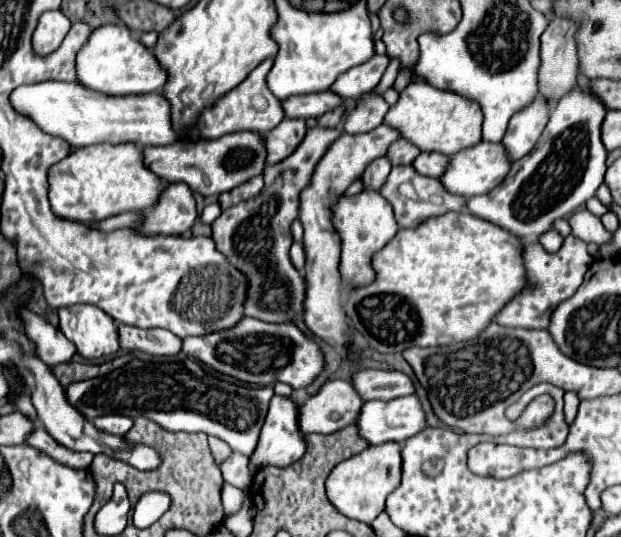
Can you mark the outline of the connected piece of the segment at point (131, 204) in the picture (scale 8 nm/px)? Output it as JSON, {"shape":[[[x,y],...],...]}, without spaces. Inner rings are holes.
{"shape":[[[91,145],[75,149],[49,169],[49,203],[57,217],[91,223],[125,211],[147,211],[159,199],[163,183],[143,165],[137,145]]]}

